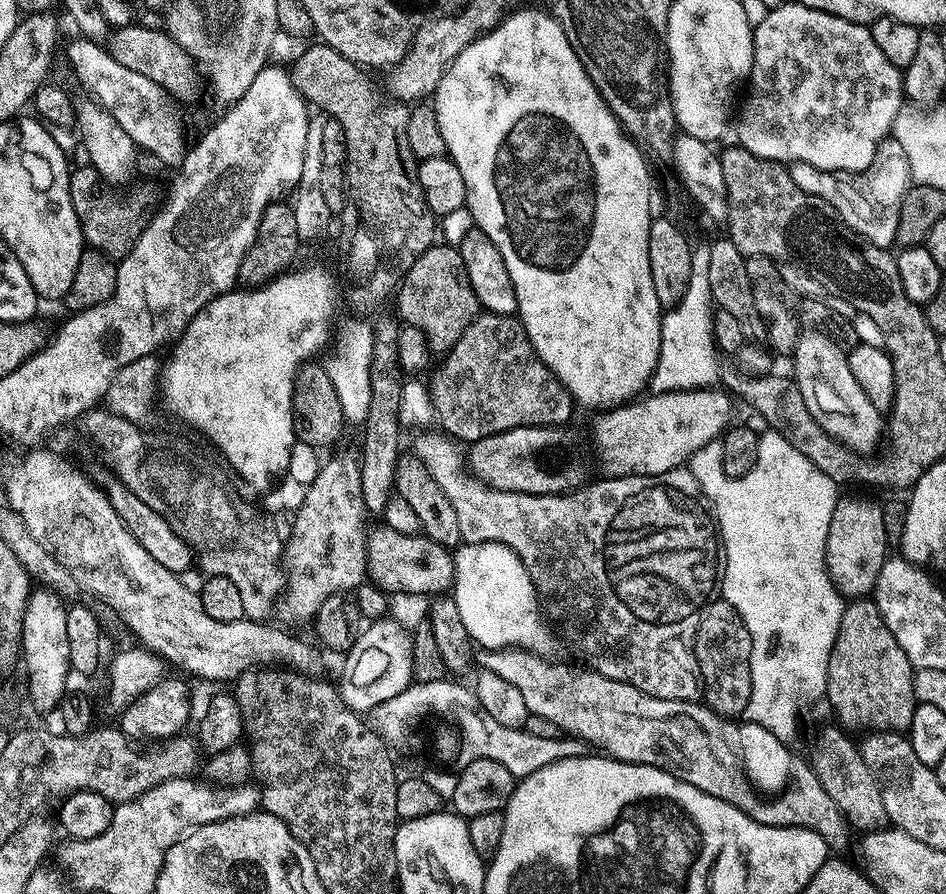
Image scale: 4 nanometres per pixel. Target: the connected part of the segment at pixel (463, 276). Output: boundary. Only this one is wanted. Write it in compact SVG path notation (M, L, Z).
M433 243L414 263L407 265L394 301L400 311L399 319L405 325L422 330L433 353L445 354L458 342L463 331L474 322L482 309L474 294L474 286L470 286L466 262L462 262L459 247L452 245L451 248L440 243Z

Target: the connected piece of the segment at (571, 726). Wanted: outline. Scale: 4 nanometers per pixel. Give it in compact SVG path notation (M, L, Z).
M523 648L488 650L483 655L481 660L479 657L479 667L510 682L522 694L529 713L538 718L550 718L561 733L579 738L591 747L593 744L596 747L593 749L613 760L660 768L682 782L690 782L690 786L698 786L698 790L710 794L710 798L730 802L730 806L742 810L742 814L754 818L754 822L779 828L814 830L833 853L844 854L847 850L850 825L838 810L834 798L822 790L822 782L818 782L818 774L808 760L796 764L796 776L792 776L792 788L788 788L784 800L776 800L776 804L760 804L760 800L748 792L744 772L738 770L732 780L732 776L716 764L708 740L704 740L696 728L684 728L684 724L692 724L692 720L684 716L680 700L659 700L626 682L601 676L595 670L578 672L568 664L551 664L543 660L543 655L526 652Z

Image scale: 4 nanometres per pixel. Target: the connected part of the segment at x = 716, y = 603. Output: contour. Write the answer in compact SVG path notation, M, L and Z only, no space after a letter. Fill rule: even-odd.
M723 598L713 599L700 613L694 641L696 661L700 667L702 700L720 717L736 718L746 710L751 696L750 630L742 622L742 614Z

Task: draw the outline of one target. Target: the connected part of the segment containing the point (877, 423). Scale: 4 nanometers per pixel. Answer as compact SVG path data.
M805 331L796 344L796 351L791 353L794 379L802 394L802 402L806 402L806 410L833 436L839 444L844 444L852 452L861 454L875 453L880 439L886 436L886 420L878 409L866 398L862 386L850 374L848 352L840 348L833 340L826 338L820 332Z

